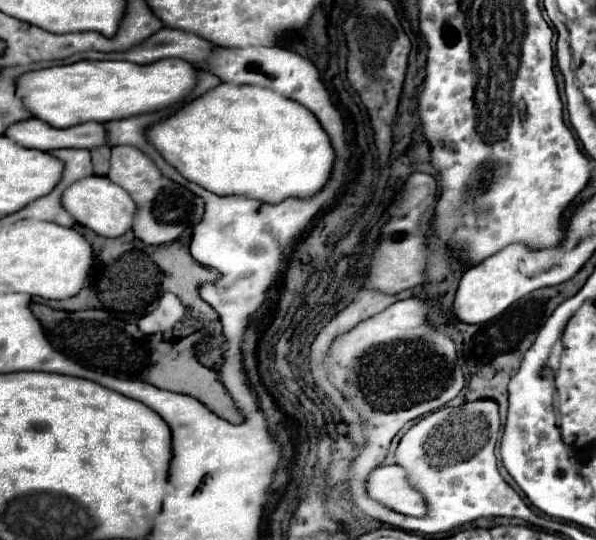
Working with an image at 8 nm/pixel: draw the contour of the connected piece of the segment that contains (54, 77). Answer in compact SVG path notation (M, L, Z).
M181 58L157 60L155 64L145 64L145 66L133 62L81 60L67 66L53 66L21 74L21 82L17 82L17 94L21 94L21 102L25 102L25 108L41 122L53 128L71 128L83 122L107 122L163 110L179 102L193 86L195 86L195 70L189 62Z

